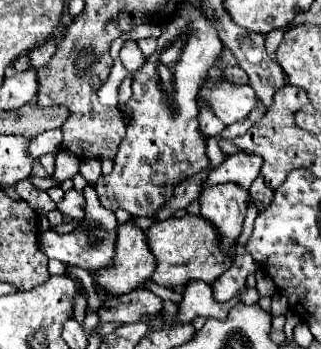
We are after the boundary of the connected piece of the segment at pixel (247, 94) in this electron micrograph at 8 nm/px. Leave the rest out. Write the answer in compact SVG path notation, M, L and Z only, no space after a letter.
M208 81L202 85L200 95L224 125L242 121L258 105L258 97L250 85L230 85L228 81Z

